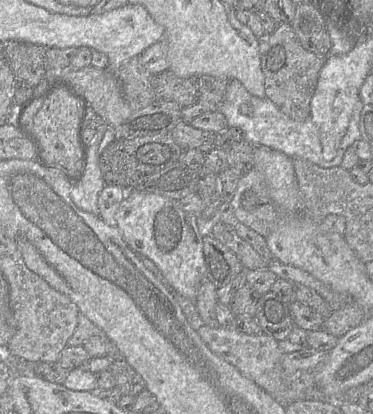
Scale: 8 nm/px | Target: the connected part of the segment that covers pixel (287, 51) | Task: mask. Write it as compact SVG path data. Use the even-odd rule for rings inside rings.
M287 22L277 23L272 33L265 33L258 38L258 43L266 98L292 120L304 121L310 118L310 102L327 55L304 49L290 23Z

